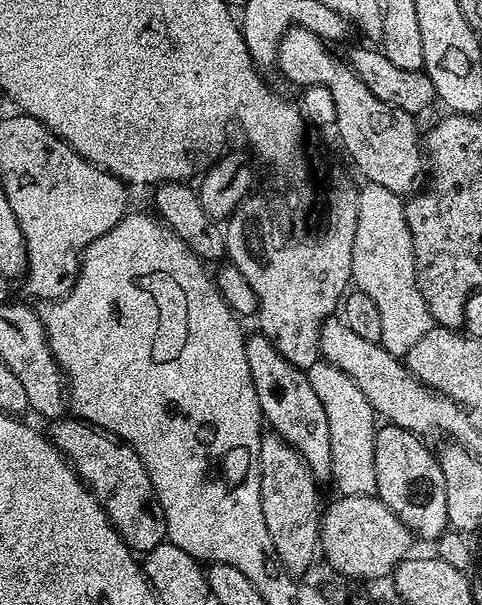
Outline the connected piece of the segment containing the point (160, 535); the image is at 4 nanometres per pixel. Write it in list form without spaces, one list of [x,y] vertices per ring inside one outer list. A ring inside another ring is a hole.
[[[71,415],[52,420],[50,425],[51,444],[75,470],[75,474],[80,477],[88,491],[99,500],[117,535],[121,535],[132,553],[145,555],[153,551],[153,547],[167,540],[165,515],[153,491],[153,483],[133,447]]]

